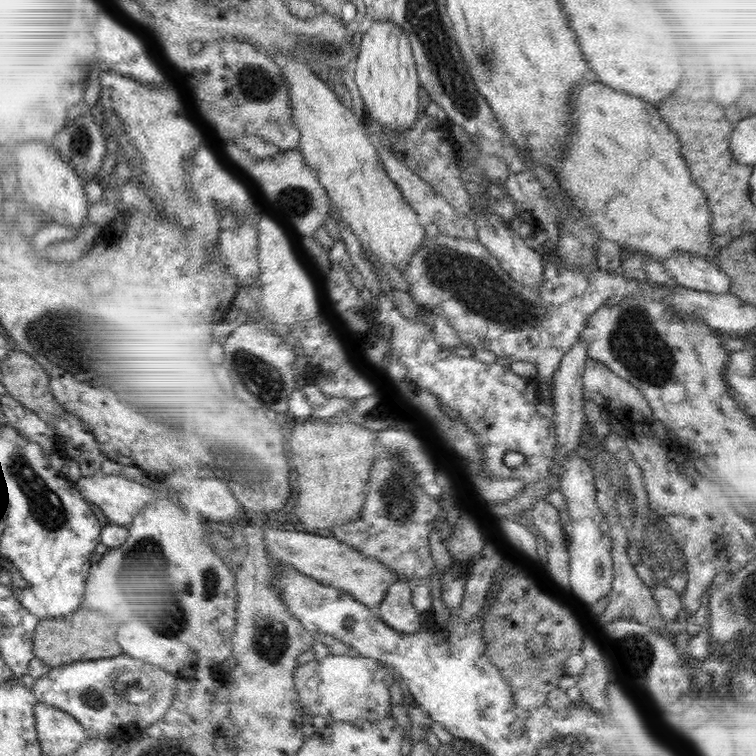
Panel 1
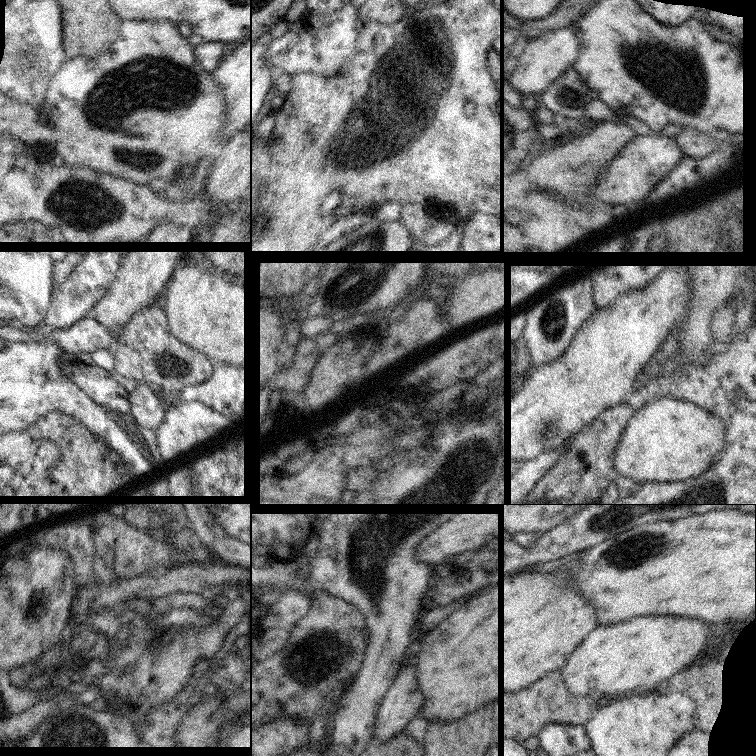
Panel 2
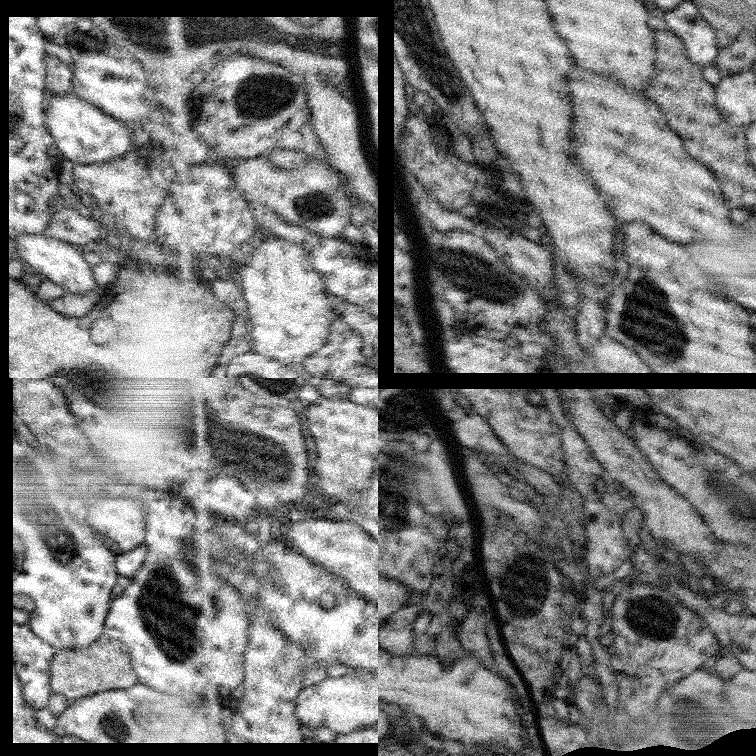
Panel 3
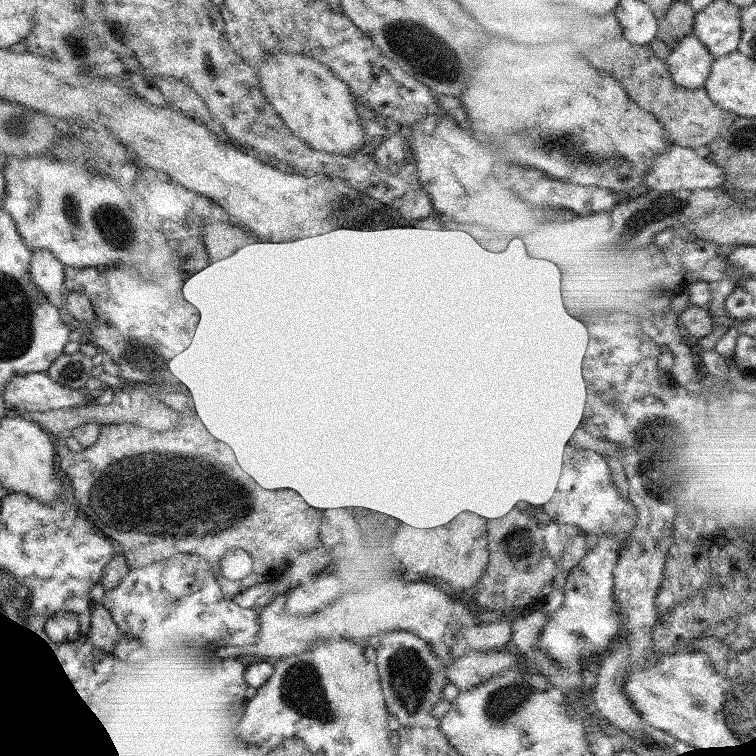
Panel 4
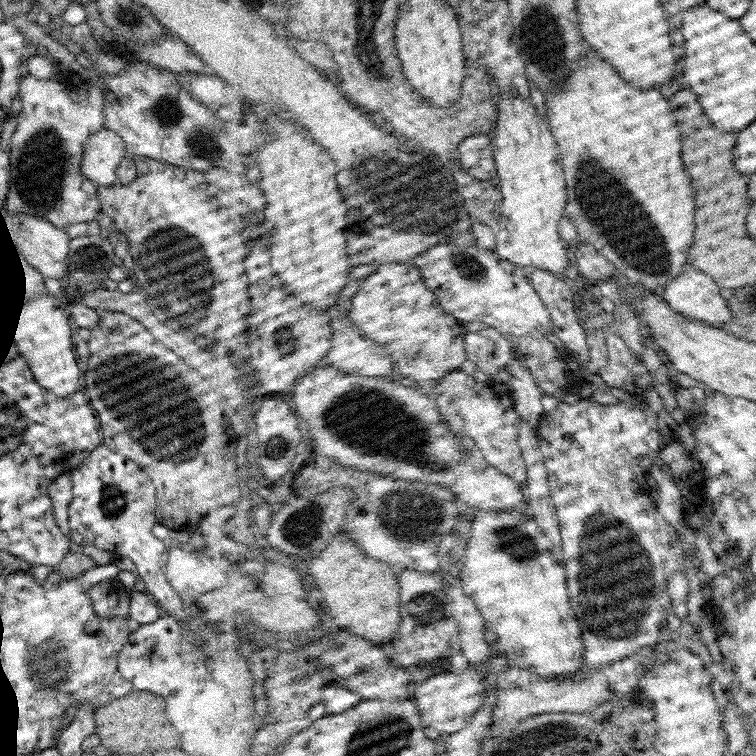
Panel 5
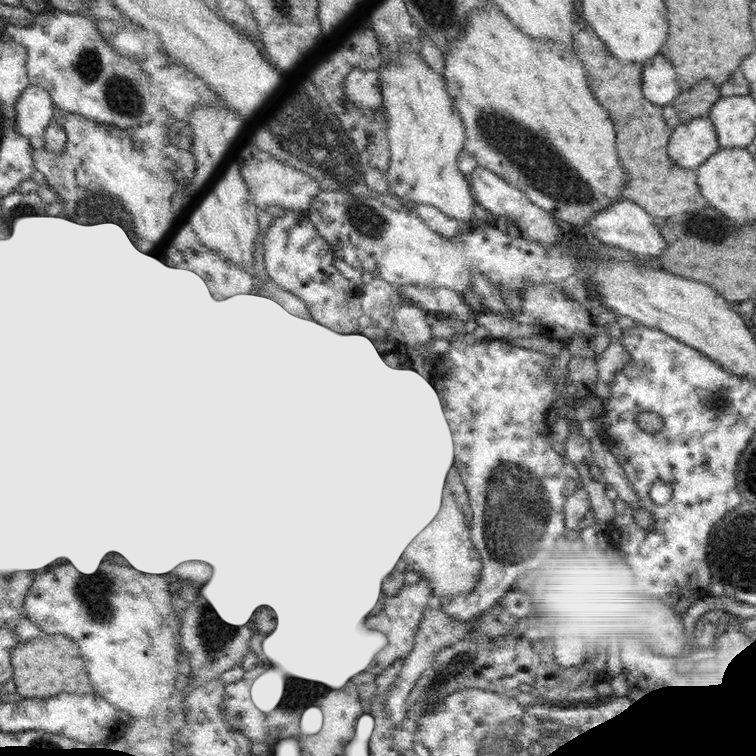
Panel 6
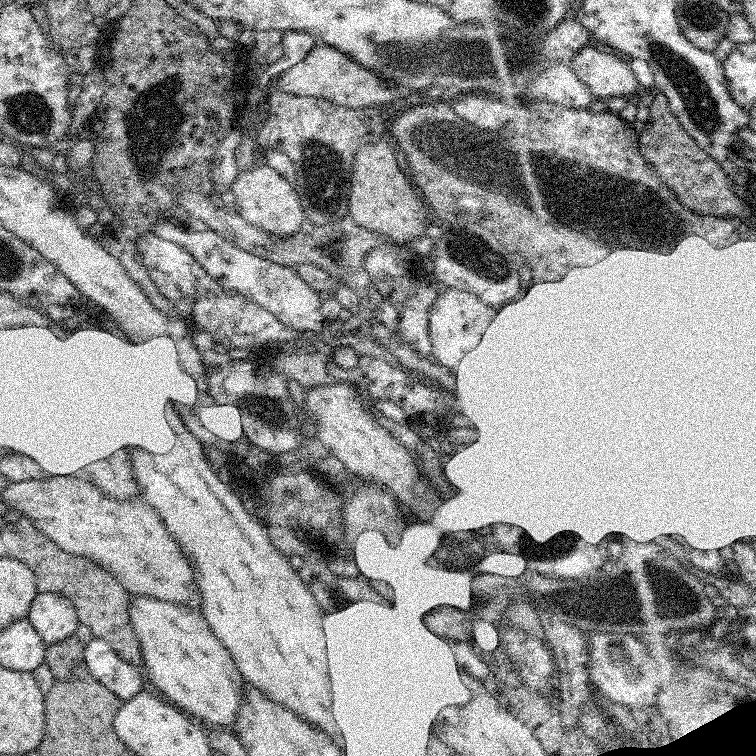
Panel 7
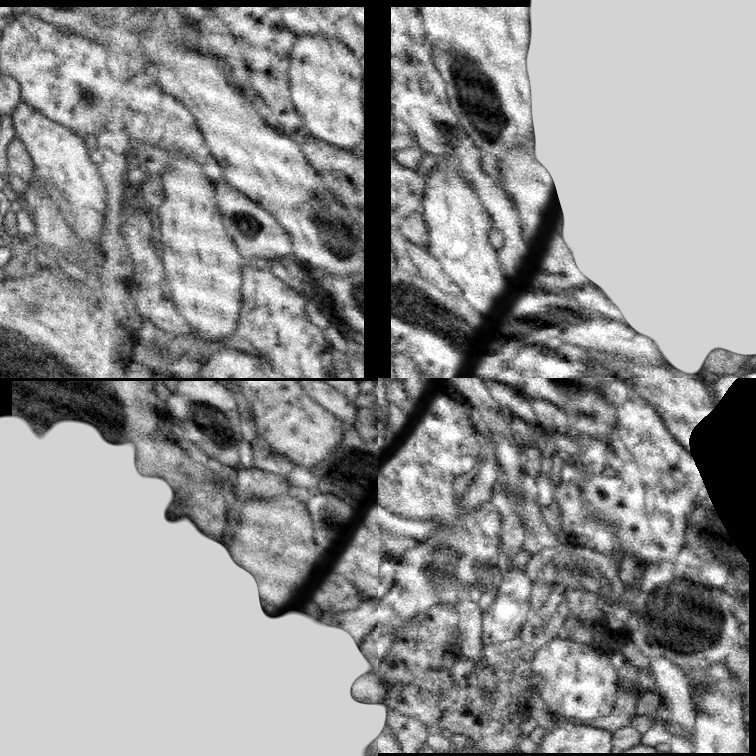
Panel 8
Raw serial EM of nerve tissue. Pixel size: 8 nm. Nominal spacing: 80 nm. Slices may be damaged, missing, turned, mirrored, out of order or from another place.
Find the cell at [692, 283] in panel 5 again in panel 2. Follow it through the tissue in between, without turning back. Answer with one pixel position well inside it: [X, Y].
[402, 701]

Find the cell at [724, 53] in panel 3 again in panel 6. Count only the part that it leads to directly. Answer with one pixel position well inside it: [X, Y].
[693, 105]

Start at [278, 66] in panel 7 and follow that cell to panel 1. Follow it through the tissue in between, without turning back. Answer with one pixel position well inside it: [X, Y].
[398, 611]

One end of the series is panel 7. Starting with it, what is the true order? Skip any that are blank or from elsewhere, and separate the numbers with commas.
7, 3, 1, 2, 8, 4, 6, 5

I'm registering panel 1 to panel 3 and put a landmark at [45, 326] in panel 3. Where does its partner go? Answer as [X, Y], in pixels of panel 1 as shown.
[37, 275]

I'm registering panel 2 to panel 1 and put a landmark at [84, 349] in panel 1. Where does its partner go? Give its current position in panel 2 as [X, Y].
[408, 72]

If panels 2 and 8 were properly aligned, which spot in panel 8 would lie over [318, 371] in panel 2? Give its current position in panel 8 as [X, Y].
[285, 450]

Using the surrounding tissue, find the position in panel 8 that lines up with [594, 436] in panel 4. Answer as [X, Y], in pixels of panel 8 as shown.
[382, 506]

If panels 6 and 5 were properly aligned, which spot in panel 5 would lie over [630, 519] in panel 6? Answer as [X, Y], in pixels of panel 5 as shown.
[736, 600]

